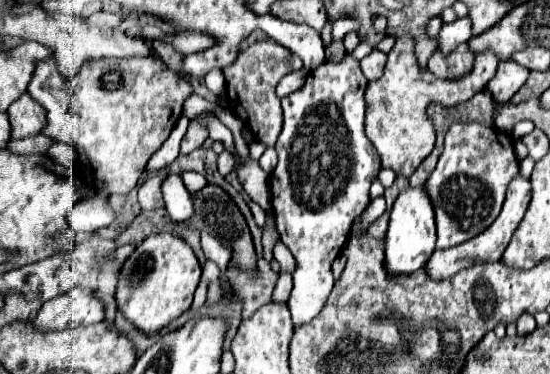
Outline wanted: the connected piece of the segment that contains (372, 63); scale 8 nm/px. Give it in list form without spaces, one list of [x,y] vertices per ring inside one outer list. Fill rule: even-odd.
[[[376,49],[368,57],[364,57],[360,61],[360,69],[362,69],[362,73],[366,75],[368,81],[380,79],[382,73],[384,73],[384,65],[386,65],[386,55],[380,53],[380,51],[376,51]]]

